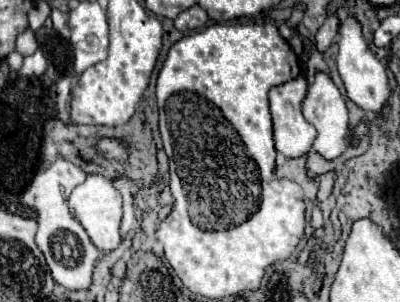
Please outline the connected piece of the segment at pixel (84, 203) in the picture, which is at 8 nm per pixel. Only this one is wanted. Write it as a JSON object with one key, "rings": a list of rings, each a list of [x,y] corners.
{"rings":[[[88,174],[88,178],[74,188],[68,200],[72,216],[84,226],[88,232],[92,244],[100,252],[112,252],[114,248],[120,246],[120,218],[122,218],[122,196],[120,192],[112,186],[112,182],[100,174]]]}

